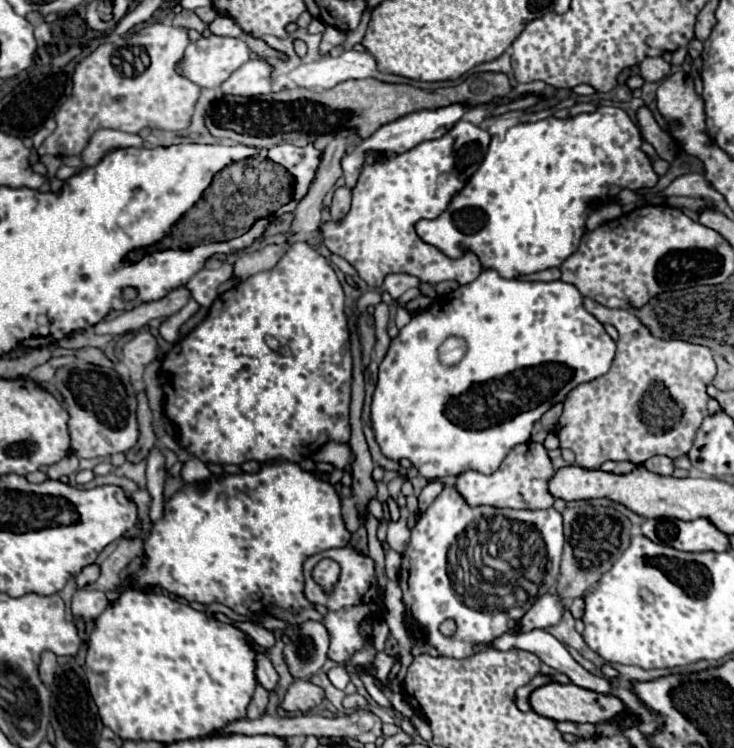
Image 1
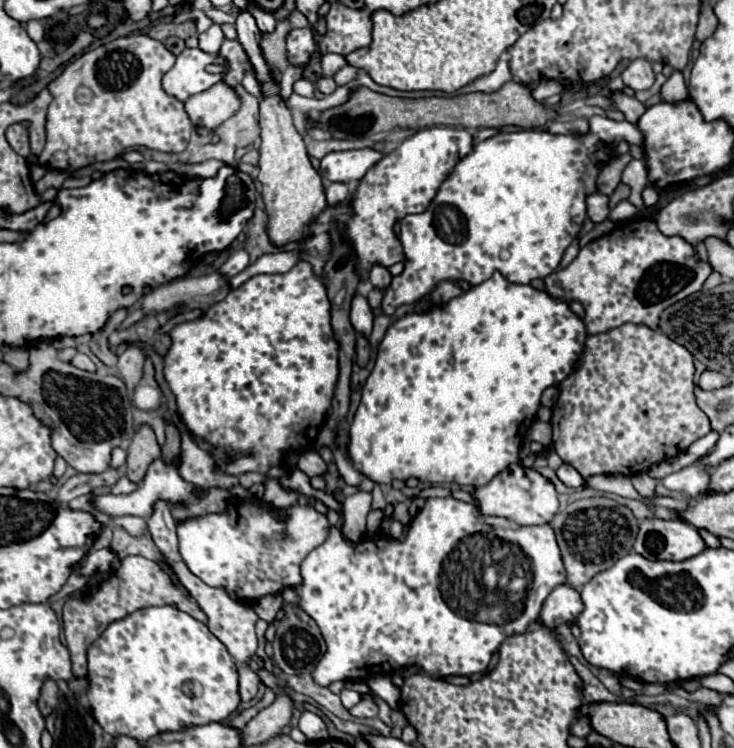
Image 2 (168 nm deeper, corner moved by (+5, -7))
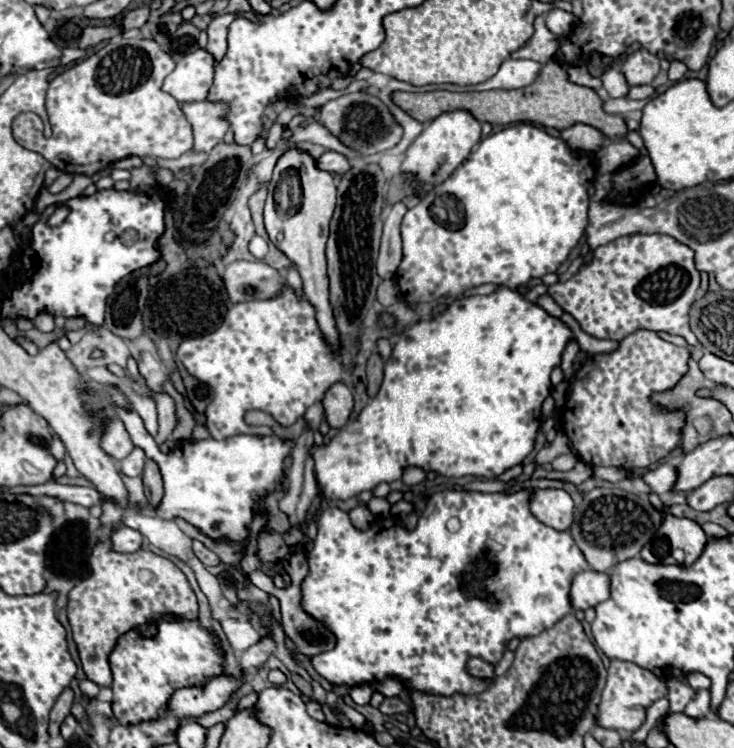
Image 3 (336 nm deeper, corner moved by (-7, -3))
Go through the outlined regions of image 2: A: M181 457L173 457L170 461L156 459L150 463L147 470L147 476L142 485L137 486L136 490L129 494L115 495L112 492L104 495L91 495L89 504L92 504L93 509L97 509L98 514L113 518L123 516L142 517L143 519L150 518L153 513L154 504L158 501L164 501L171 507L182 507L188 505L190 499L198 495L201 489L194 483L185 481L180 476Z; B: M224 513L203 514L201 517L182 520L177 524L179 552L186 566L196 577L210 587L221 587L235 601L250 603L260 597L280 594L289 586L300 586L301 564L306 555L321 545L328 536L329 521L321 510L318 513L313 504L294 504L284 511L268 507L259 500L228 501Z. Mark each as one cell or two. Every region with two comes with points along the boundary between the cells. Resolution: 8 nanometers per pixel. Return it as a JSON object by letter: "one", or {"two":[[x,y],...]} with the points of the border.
{"A":"one","B":"one"}

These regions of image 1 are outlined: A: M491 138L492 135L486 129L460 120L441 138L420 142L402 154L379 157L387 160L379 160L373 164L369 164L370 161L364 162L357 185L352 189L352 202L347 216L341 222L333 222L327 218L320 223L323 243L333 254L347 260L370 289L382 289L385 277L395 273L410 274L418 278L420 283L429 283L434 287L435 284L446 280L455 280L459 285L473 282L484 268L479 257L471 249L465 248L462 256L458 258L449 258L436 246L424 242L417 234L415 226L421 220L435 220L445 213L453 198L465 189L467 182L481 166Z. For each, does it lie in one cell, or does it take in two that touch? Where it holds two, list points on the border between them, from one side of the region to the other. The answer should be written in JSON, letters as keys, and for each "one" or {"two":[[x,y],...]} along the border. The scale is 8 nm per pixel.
{"A":"one"}

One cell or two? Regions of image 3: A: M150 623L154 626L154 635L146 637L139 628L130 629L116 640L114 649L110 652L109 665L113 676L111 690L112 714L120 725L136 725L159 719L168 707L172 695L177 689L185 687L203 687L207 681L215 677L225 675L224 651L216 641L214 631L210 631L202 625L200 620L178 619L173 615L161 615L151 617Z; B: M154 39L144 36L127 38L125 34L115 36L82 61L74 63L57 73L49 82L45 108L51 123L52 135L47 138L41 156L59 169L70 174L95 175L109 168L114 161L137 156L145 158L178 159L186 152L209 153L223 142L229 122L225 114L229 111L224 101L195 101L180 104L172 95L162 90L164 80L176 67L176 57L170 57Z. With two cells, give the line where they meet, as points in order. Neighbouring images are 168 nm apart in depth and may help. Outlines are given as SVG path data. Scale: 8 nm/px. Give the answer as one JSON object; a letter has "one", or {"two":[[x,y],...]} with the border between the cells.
{"A":"one","B":{"two":[[181,104],[181,110],[192,129],[192,150]]}}

